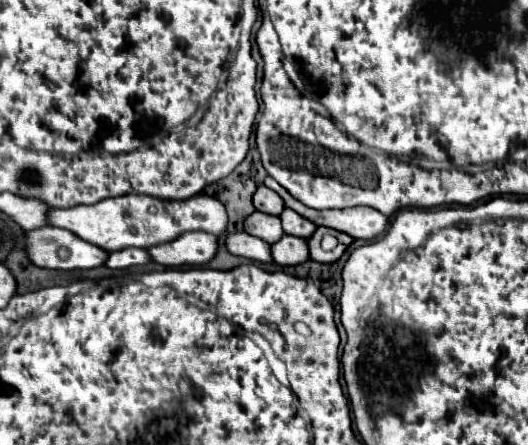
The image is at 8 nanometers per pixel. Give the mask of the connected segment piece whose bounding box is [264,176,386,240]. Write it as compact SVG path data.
M268 176L264 180L264 186L272 188L274 192L278 192L288 208L292 208L300 216L308 218L316 226L328 226L328 228L344 232L344 234L348 234L352 238L362 238L362 240L376 238L386 228L386 216L380 214L374 208L356 206L356 208L344 208L344 210L312 210L312 208L304 206L302 202L298 202L274 178Z

